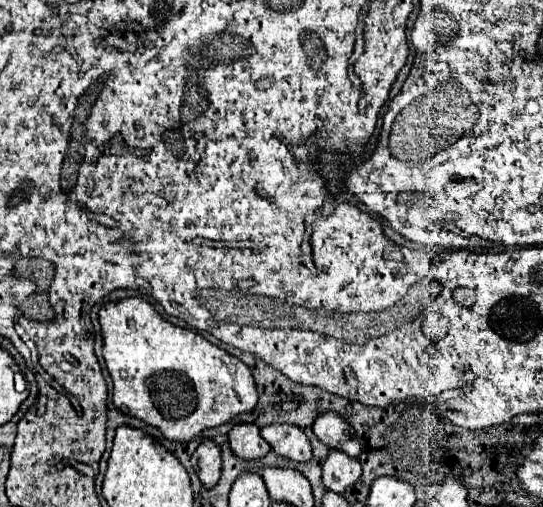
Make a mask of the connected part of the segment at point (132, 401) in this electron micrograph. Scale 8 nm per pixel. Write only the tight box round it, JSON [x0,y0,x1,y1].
[99,297,257,441]

